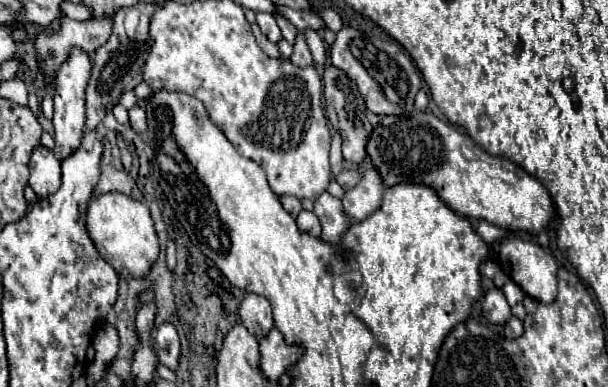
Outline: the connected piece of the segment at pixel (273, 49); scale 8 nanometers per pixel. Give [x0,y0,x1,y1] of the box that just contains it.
[252,23,282,57]

